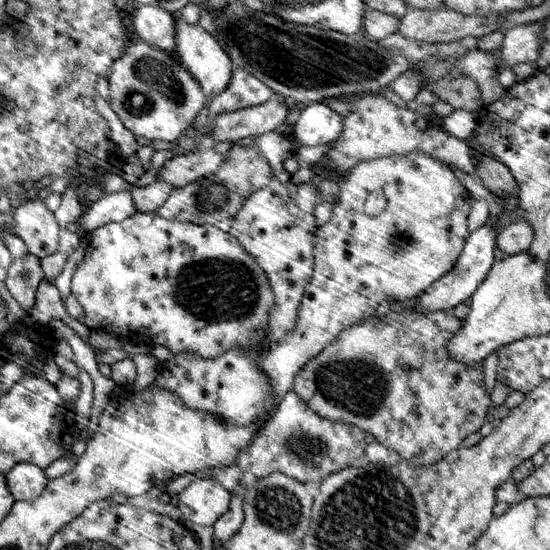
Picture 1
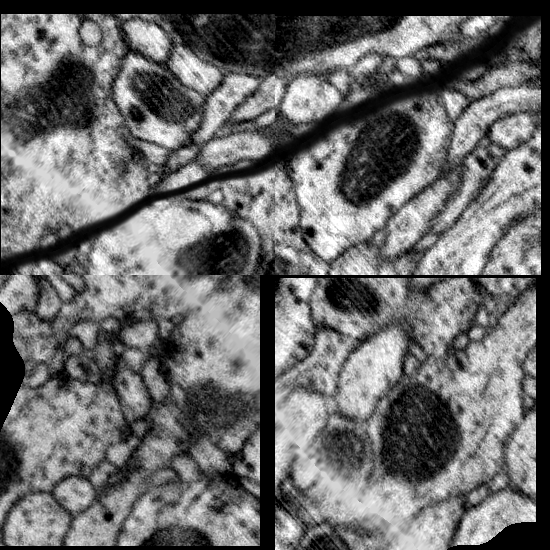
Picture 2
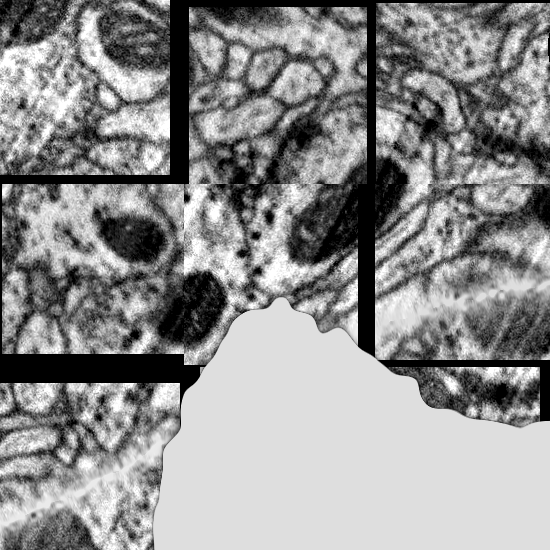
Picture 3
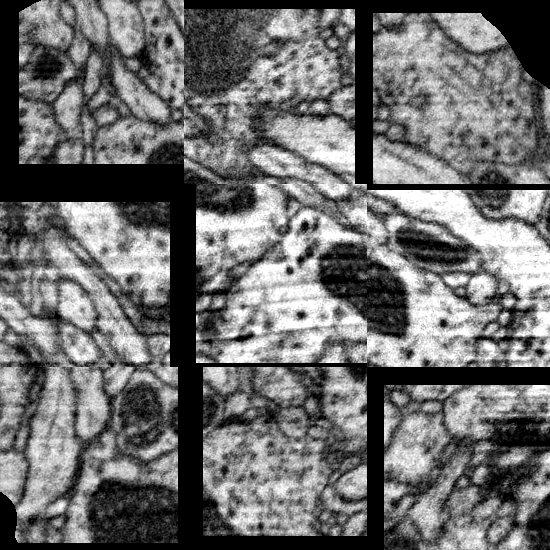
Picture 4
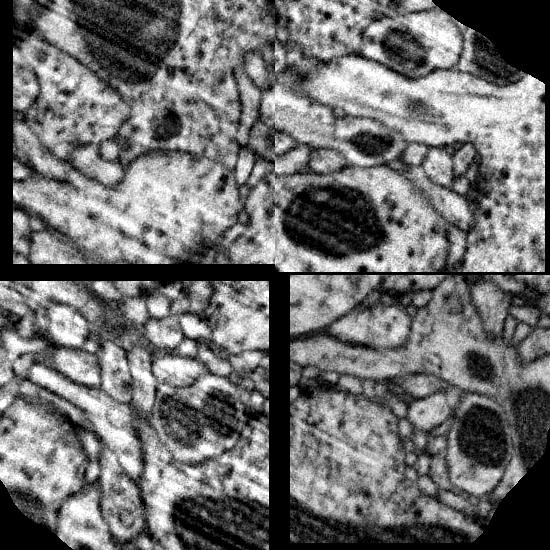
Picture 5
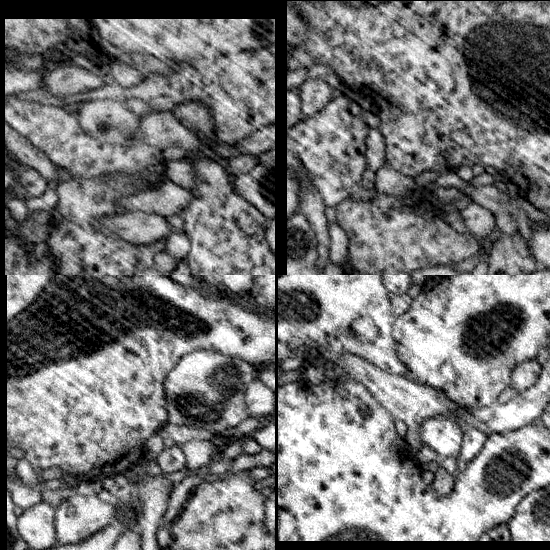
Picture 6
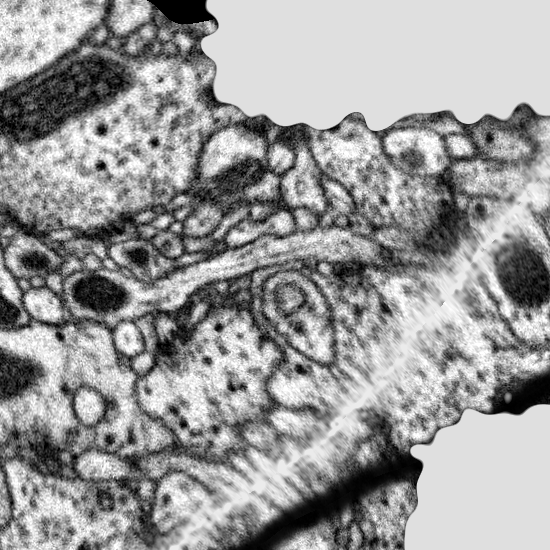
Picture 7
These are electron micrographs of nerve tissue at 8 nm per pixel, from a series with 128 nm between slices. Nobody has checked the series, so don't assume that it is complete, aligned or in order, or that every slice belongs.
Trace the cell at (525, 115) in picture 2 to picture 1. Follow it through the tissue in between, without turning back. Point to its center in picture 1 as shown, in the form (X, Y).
(513, 238)

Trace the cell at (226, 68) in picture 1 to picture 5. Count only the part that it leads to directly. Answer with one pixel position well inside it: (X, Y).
(145, 385)

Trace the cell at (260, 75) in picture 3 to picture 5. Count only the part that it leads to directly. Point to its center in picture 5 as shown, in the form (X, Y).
(80, 366)

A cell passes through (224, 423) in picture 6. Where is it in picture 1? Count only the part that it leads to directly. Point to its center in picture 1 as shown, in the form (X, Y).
(153, 94)

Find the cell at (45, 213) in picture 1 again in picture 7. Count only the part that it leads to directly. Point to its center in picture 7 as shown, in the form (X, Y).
(43, 305)

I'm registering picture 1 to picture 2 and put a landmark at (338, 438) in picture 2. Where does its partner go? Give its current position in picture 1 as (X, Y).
(285, 501)

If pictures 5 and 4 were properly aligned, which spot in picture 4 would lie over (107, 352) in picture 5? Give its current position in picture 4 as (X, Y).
(97, 339)

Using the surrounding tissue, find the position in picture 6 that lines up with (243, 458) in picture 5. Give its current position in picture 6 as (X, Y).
(148, 386)

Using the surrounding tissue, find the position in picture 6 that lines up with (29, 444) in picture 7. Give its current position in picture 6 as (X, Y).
(286, 362)

